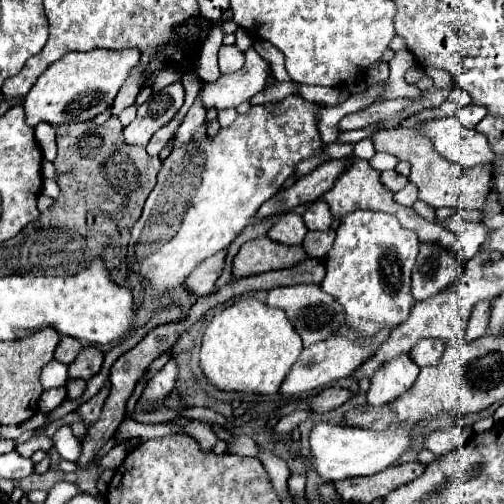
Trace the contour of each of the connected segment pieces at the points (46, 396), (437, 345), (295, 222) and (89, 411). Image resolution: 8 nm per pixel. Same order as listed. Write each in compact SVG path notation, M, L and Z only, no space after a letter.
M65 387L49 389L49 391L45 391L45 393L41 395L41 399L39 399L39 409L41 409L43 413L49 413L49 411L53 411L55 407L59 407L59 405L65 401L65 397L67 397L67 389L65 389Z
M423 339L419 341L413 349L411 349L411 359L419 365L419 367L425 367L425 365L435 365L441 357L445 349L445 341L435 341L435 339Z
M289 211L285 215L281 215L281 219L269 229L267 237L285 245L301 245L303 237L307 233L307 227L301 219L301 215Z
M107 379L105 385L99 389L99 393L97 393L95 397L91 397L87 403L83 403L83 405L77 409L77 411L83 415L83 419L85 419L87 423L95 423L95 421L99 419L99 415L101 415L101 407L103 407L103 403L105 403L109 391L111 391L109 387L111 387L111 381Z

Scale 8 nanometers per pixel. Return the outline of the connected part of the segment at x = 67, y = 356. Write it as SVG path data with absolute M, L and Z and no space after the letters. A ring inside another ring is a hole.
M63 335L61 341L59 341L59 345L57 345L57 349L55 349L55 359L61 361L61 363L65 363L65 365L69 365L77 357L77 353L79 353L81 347L83 345L79 341Z

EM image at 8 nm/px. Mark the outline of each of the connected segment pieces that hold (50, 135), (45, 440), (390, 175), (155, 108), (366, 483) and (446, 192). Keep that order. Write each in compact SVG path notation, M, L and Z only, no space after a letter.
M41 121L35 127L35 135L37 135L37 141L41 145L43 157L49 159L49 161L53 161L55 159L55 153L57 153L57 147L55 147L55 127L51 123Z
M37 433L35 437L31 437L29 441L25 441L25 443L21 443L21 445L25 445L25 447L19 447L19 453L23 455L23 457L31 457L37 449L51 449L51 445L53 445L53 441L45 435L45 433Z
M395 169L383 171L383 173L381 173L381 181L383 181L383 185L387 185L391 191L399 191L399 189L403 189L403 187L407 185L407 177L399 175Z
M179 81L171 83L159 93L153 93L149 101L139 105L133 123L125 127L125 141L131 145L145 147L149 139L177 115L177 111L183 105L183 97L185 91Z
M417 461L393 465L371 477L353 477L353 479L337 481L335 489L341 493L343 501L371 503L373 499L377 499L377 497L383 499L389 491L417 479L423 471L425 471L425 465L417 463Z
M417 121L413 127L397 127L397 129L379 129L373 133L373 129L361 129L361 131L343 131L339 133L337 141L339 143L351 143L355 145L357 141L373 135L373 143L377 151L395 155L401 161L409 161L411 163L411 181L419 187L419 199L425 201L431 207L453 207L453 209L481 209L487 189L489 189L489 181L491 175L487 171L483 171L481 167L471 167L471 169L459 169L455 163L447 161L445 157L439 157L439 153L435 153L433 145L425 139L419 137L419 133L415 133L415 129L419 129L419 125L425 125L427 121Z

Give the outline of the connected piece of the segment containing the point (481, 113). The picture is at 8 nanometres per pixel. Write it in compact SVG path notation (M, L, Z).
M467 105L467 107L461 107L457 111L457 119L463 123L463 127L467 129L475 129L475 125L487 115L487 111L479 105Z

